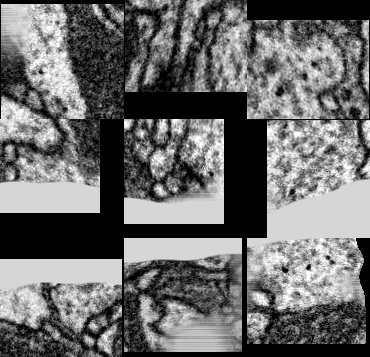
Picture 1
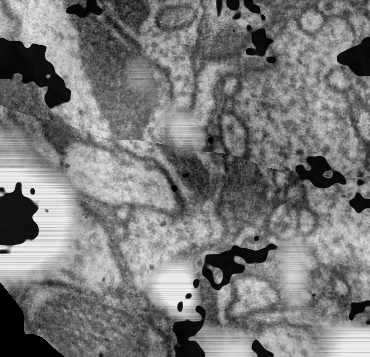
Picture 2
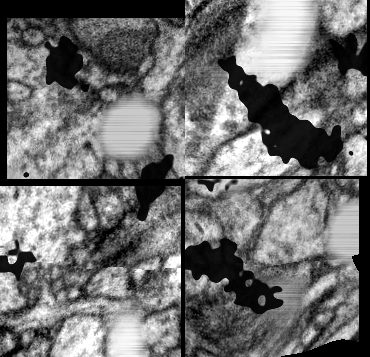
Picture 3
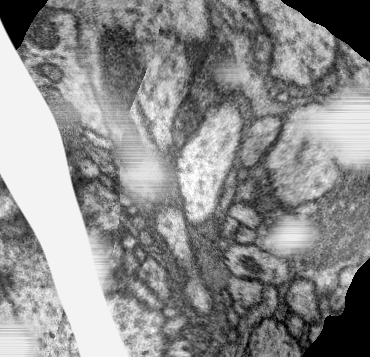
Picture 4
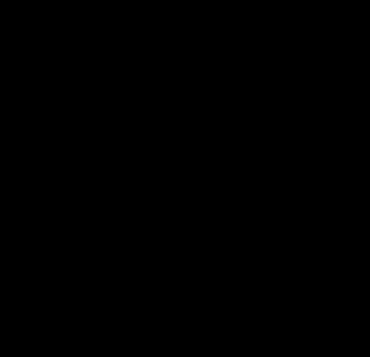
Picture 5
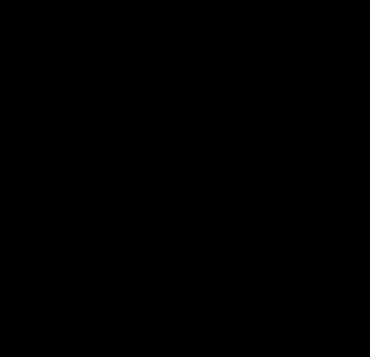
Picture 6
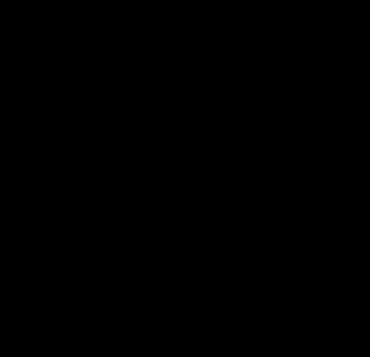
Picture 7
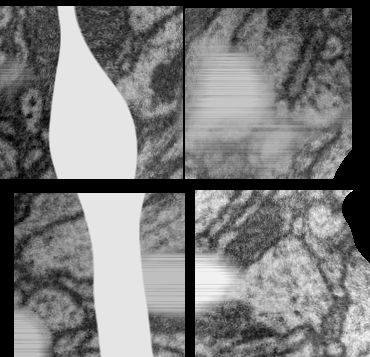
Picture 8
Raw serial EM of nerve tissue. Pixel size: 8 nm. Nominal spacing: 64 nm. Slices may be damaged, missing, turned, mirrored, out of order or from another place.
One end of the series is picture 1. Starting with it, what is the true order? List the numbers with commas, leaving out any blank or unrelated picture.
1, 2, 3, 4, 8

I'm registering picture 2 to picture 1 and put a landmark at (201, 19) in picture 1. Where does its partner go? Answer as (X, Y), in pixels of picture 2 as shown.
(215, 80)

